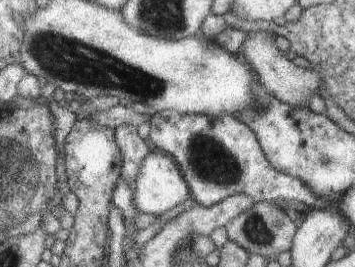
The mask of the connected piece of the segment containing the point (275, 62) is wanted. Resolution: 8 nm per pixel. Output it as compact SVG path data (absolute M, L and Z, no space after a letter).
M267 31L246 33L246 38L243 43L241 43L239 51L246 56L249 63L255 66L254 70L263 83L263 86L265 86L273 96L276 96L287 104L308 107L311 98L313 98L313 94L319 92L319 86L322 83L320 72L297 66L293 64L291 60L287 60L287 58L283 56L282 50L277 48L277 44L275 40L273 40L275 34Z

